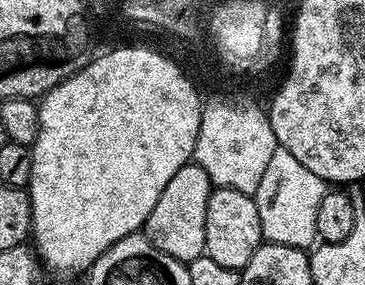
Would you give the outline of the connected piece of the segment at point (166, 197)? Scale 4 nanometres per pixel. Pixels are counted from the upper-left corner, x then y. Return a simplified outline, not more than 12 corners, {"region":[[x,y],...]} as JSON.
{"region":[[189,162],[166,182],[142,234],[188,265],[204,255],[213,185]]}

